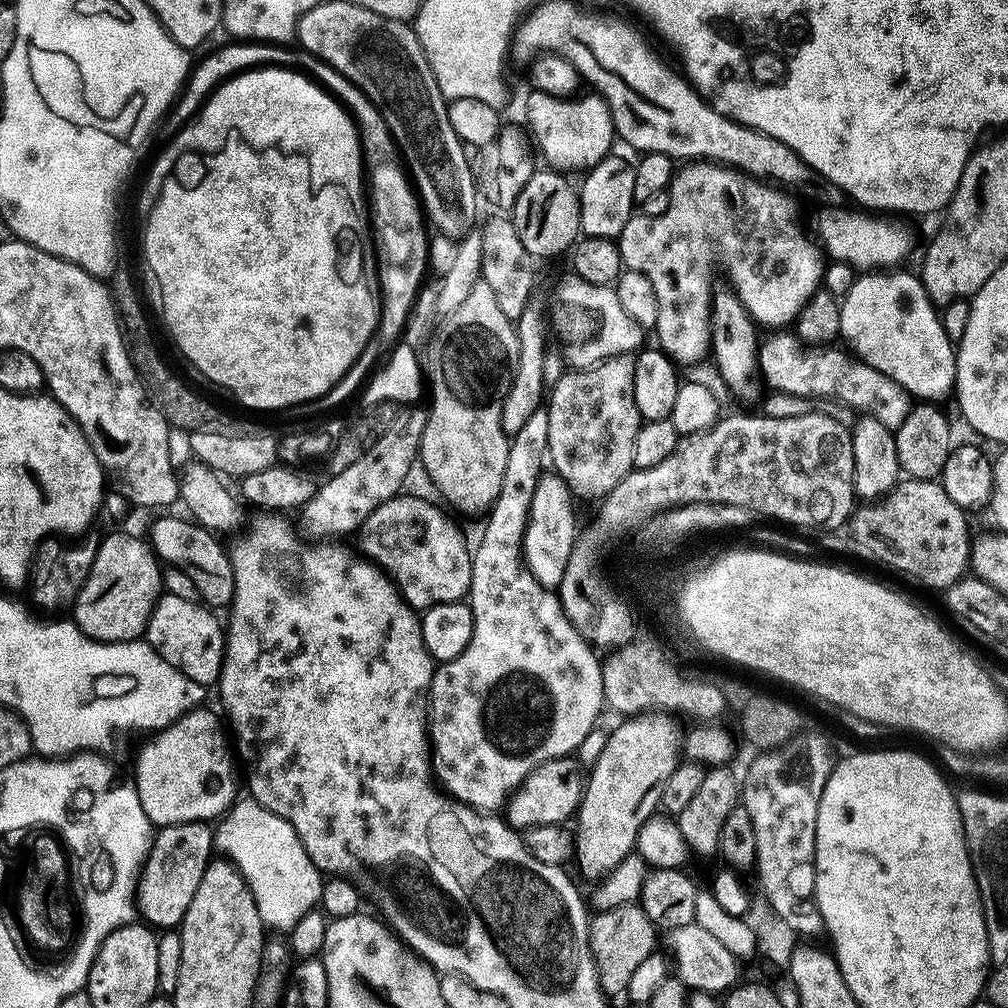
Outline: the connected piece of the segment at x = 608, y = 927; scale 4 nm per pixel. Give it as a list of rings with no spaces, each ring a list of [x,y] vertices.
[[[639,903],[627,904],[614,910],[599,912],[590,920],[590,939],[596,957],[596,973],[600,979],[600,989],[605,997],[623,997],[630,986],[630,978],[634,970],[657,951],[656,925],[646,918],[644,909]]]

